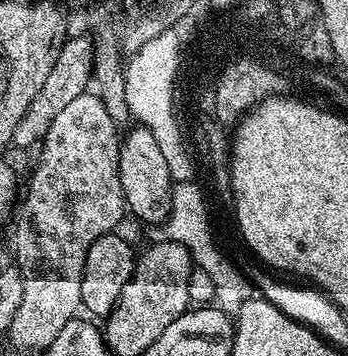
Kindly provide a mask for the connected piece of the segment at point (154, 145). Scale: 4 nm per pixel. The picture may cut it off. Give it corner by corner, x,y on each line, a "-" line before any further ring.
132,127
124,135
119,150
119,177
121,178
124,205
128,211
147,224
162,226
171,213
171,190
173,181
171,171
161,155
157,138
145,127

